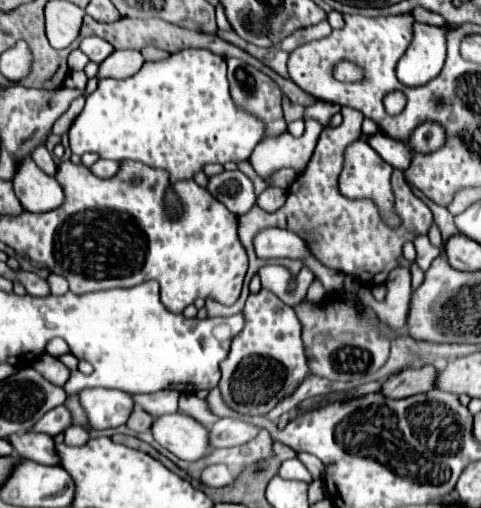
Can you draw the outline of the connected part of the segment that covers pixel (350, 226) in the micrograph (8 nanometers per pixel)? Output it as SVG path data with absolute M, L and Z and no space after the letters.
M342 110L340 112L344 122L338 128L324 128L316 150L306 166L306 170L294 180L294 184L288 188L288 198L286 204L268 214L266 210L262 210L260 206L252 206L244 216L240 216L240 240L250 256L250 266L246 272L246 280L244 280L244 288L242 294L238 298L236 304L232 306L222 306L214 300L206 302L206 316L208 318L222 318L222 316L234 316L242 310L246 296L248 296L248 282L252 278L254 272L258 272L262 266L266 264L284 264L290 268L293 275L303 267L300 260L260 260L254 254L254 236L256 232L270 228L270 226L278 226L278 228L286 228L296 232L312 250L312 256L318 258L324 266L338 270L342 274L354 274L362 284L366 286L378 286L384 284L388 280L390 270L394 270L398 266L398 258L402 256L402 246L406 242L412 242L416 236L426 234L430 224L432 224L432 212L430 208L412 192L412 188L406 184L402 170L394 170L392 172L392 188L396 194L396 212L402 218L402 226L398 230L388 228L378 214L378 208L370 202L370 200L348 200L346 196L340 194L338 190L338 174L342 170L342 156L344 156L344 148L360 138L360 124L362 124L362 114L356 110Z

